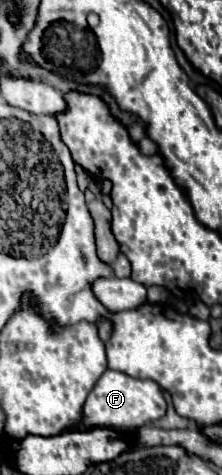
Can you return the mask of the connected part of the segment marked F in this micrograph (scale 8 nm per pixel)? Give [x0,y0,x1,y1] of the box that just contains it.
[78,370,166,430]

